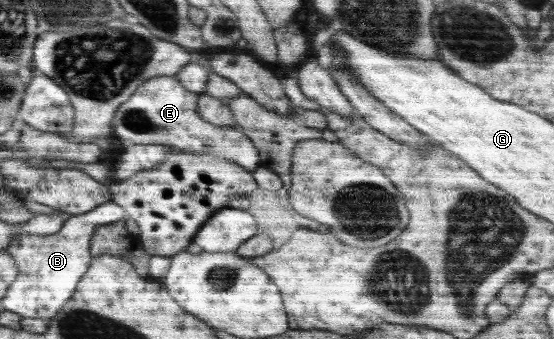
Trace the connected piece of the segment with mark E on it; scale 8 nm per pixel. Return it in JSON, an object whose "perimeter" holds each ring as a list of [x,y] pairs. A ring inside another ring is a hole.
{"perimeter":[[[176,76],[149,78],[117,108],[111,121],[112,136],[107,137],[106,141],[111,144],[116,138],[124,148],[135,144],[163,143],[197,154],[225,157],[237,161],[251,173],[254,172],[260,167],[260,157],[251,138],[244,134],[241,127],[219,126],[207,122],[205,118],[199,118],[197,99],[200,94],[187,91]]]}

